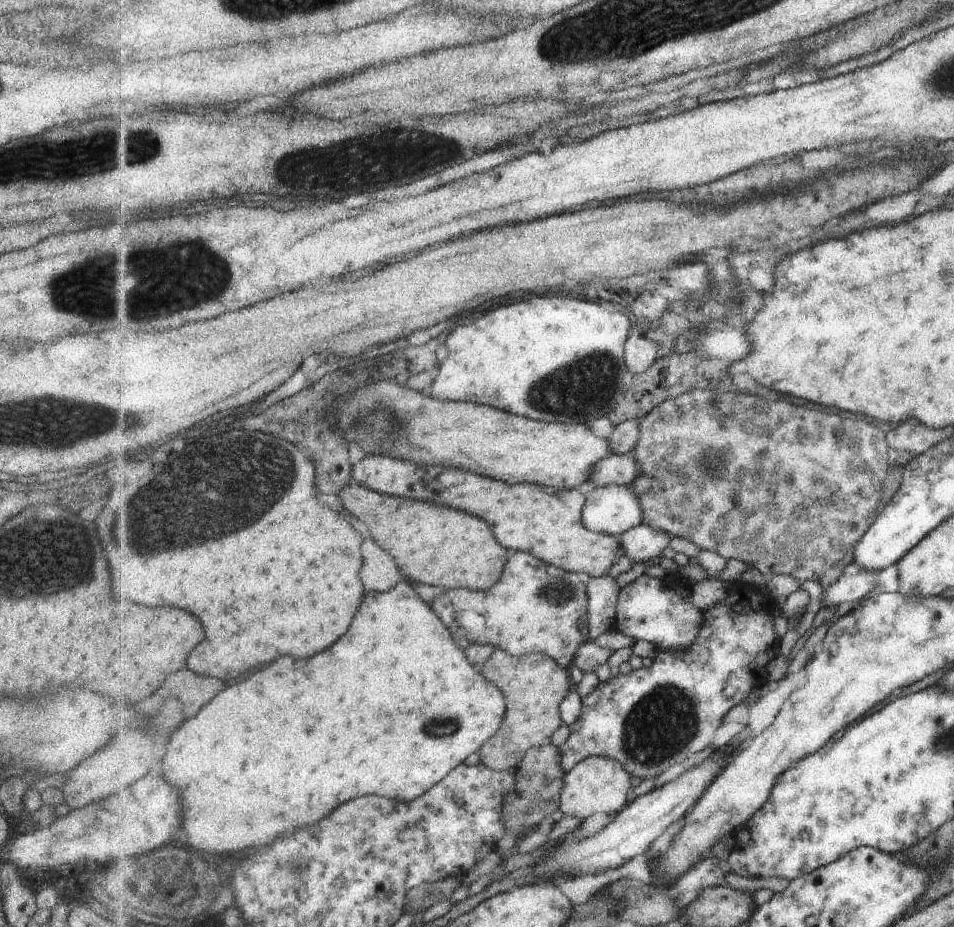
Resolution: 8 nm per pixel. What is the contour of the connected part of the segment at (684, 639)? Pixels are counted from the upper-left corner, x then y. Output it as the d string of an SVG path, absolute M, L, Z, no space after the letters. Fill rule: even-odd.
M643 571L639 578L622 588L619 594L619 604L617 604L614 629L635 641L647 641L663 652L667 650L683 652L691 648L703 630L705 616L701 609L691 603L691 584L688 584L687 588L685 586L675 588L675 584L681 586L679 582L671 578L667 578L665 582ZM681 589L683 593L679 592Z

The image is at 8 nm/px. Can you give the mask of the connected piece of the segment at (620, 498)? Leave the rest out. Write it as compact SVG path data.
M627 485L597 488L586 500L583 524L589 530L619 536L643 524L642 500Z

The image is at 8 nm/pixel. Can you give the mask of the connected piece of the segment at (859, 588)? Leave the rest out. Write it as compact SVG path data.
M869 570L859 571L858 574L841 576L840 580L833 584L822 594L822 608L835 612L835 608L839 608L841 604L851 604L851 602L864 601L873 593L873 588L877 586L877 572L869 572Z

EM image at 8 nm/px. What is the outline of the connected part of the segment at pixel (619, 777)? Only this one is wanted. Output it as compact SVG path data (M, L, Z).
M591 756L566 774L560 810L564 815L575 816L581 820L598 812L619 814L627 806L627 796L629 796L629 790L633 788L632 777L625 770L623 762L605 756Z

